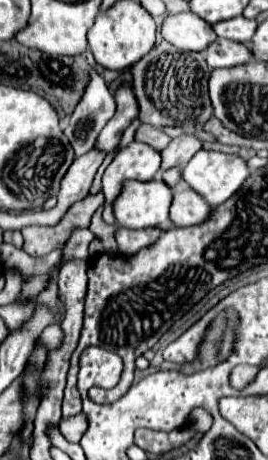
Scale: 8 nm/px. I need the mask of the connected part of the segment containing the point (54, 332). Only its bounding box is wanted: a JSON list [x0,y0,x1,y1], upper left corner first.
[39,324,63,350]

